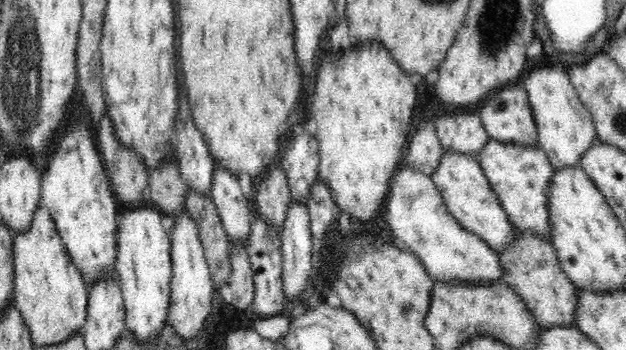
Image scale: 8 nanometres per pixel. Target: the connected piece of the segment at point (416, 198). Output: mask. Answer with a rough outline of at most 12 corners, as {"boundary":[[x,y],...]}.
{"boundary":[[404,162],[382,218],[434,281],[505,278],[498,254]]}

